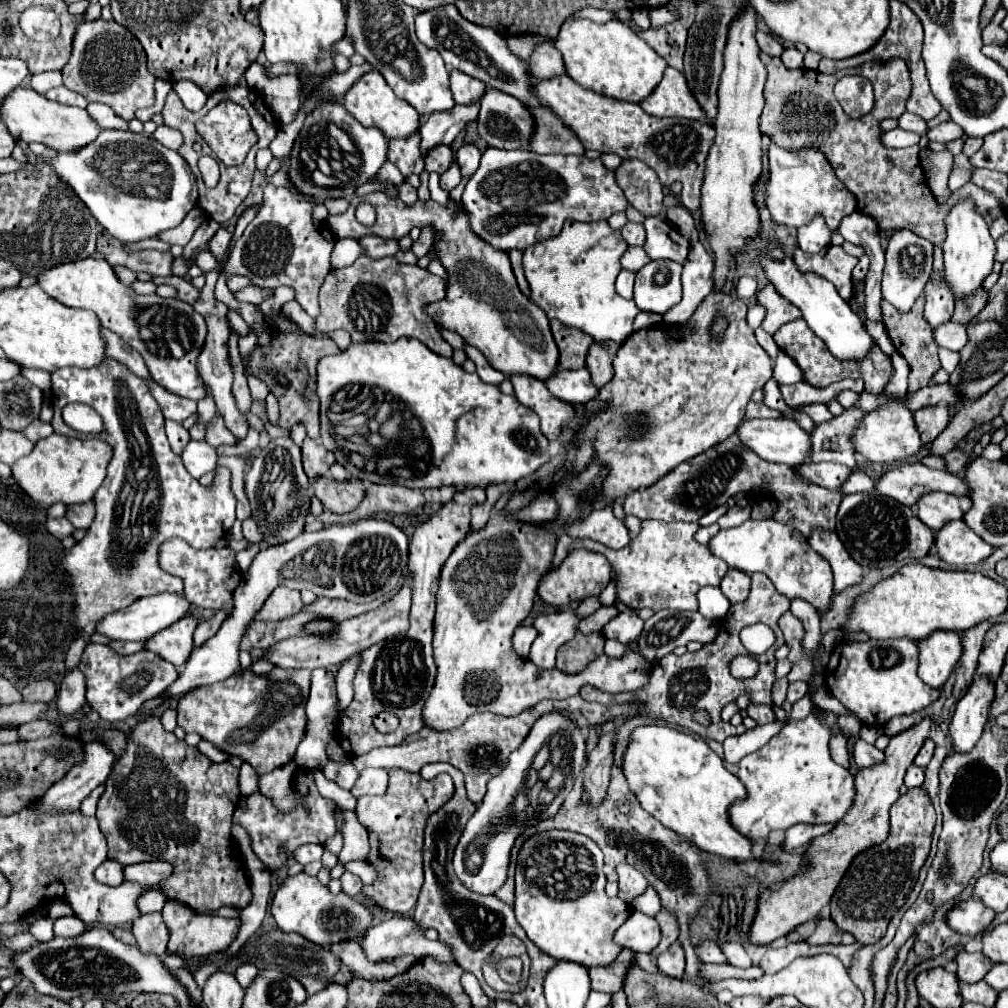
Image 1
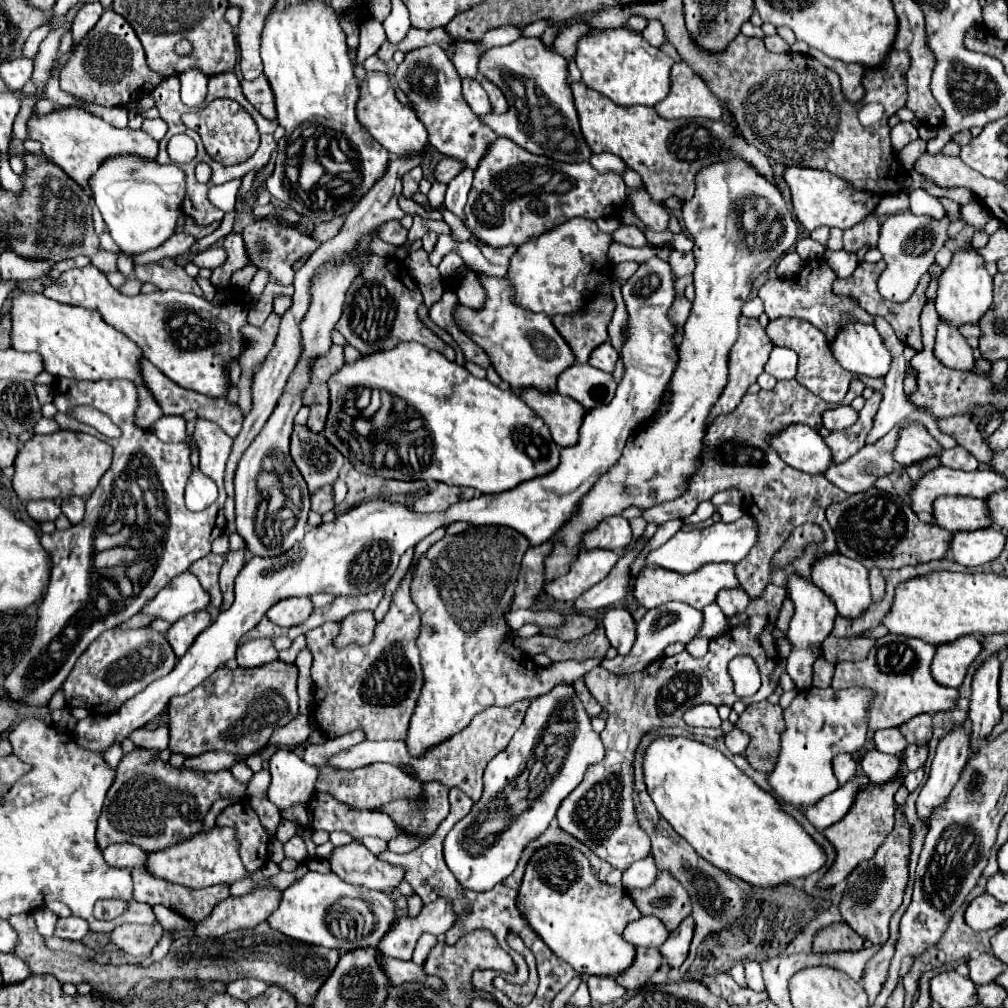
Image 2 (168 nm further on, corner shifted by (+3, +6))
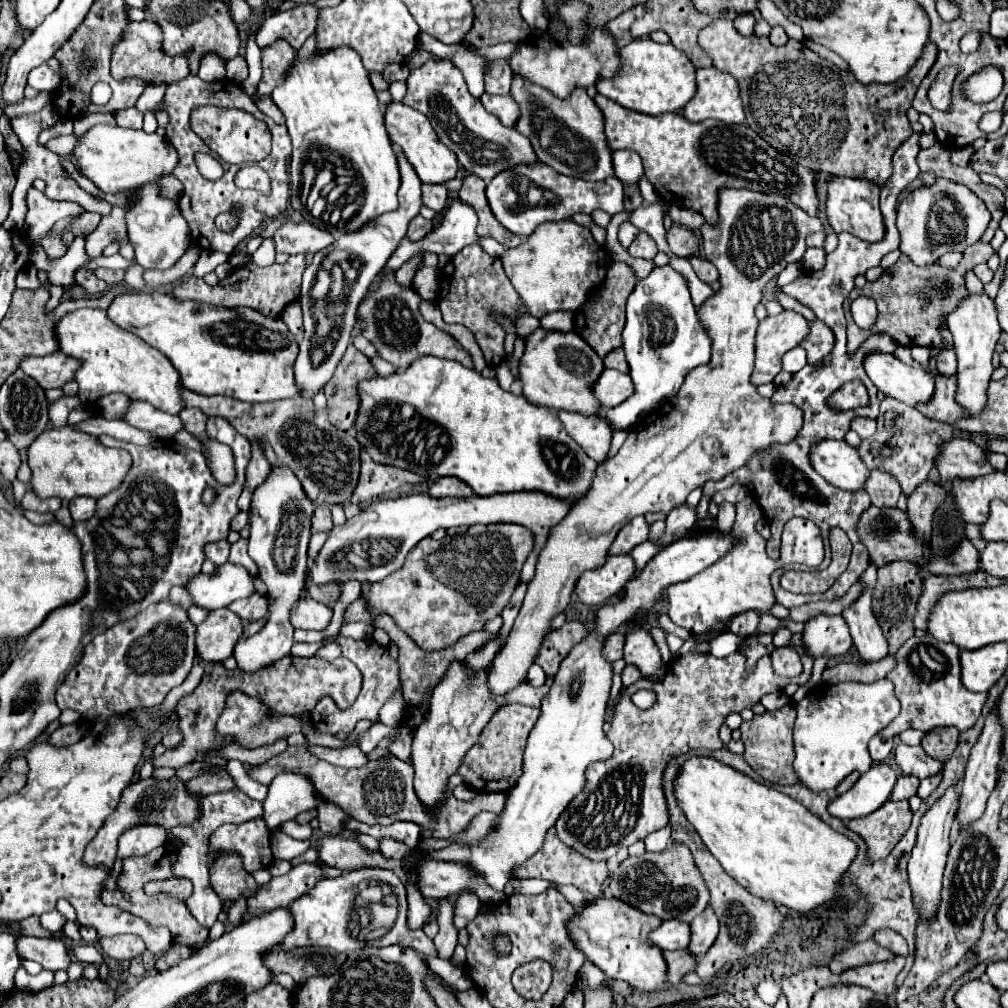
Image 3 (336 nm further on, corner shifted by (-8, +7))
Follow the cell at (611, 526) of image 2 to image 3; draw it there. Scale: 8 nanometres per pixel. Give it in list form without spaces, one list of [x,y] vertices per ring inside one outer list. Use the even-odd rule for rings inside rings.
[[[637,516],[627,526],[621,528],[621,532],[617,534],[609,552],[611,554],[629,554],[635,546],[647,542],[647,538],[649,538],[649,524],[645,522],[643,516]]]

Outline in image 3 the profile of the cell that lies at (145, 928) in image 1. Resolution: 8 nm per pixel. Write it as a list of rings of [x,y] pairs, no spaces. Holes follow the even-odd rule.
[[[135,934],[99,938],[99,946],[113,960],[133,960],[145,952],[143,940],[139,940],[139,936],[135,936]]]

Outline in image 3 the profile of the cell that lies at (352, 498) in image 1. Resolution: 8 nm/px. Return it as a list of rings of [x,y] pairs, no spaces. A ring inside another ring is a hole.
[[[315,506],[313,512],[313,520],[311,520],[311,532],[331,532],[333,522],[331,522],[331,512],[329,506]]]

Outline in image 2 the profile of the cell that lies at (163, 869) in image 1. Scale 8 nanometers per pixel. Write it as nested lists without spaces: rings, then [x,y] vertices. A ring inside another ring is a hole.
[[[214,825],[210,831],[194,835],[192,839],[168,847],[164,851],[148,853],[144,867],[154,877],[180,883],[184,887],[200,889],[216,883],[234,883],[246,875],[246,869],[240,861],[240,845],[236,845],[236,829]]]

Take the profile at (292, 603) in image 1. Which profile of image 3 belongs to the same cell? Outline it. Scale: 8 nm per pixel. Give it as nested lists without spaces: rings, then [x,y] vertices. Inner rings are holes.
[[[305,596],[293,608],[291,624],[293,628],[301,628],[301,630],[325,630],[331,624],[331,616],[333,610],[329,606]]]

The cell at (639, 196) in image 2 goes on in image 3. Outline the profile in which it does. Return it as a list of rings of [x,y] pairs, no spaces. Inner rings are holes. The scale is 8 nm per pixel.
[[[673,224],[673,228],[667,232],[667,242],[671,252],[681,258],[689,258],[701,248],[701,240],[695,236],[695,232],[679,224]]]

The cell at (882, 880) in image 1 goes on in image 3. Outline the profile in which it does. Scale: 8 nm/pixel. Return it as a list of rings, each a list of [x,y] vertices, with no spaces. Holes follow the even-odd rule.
[[[879,930],[873,940],[897,956],[907,956],[907,942],[893,930]]]

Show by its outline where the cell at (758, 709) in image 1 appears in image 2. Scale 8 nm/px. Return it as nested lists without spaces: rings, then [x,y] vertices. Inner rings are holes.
[[[768,701],[752,703],[740,715],[736,727],[750,733],[750,745],[746,749],[746,759],[756,771],[770,771],[776,761],[776,749],[780,743],[780,733],[784,731],[784,719],[780,705]]]

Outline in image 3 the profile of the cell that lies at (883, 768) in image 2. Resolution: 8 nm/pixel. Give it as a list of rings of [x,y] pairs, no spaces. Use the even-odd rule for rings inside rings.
[[[899,776],[895,788],[893,788],[893,796],[891,800],[909,800],[917,794],[919,788],[919,780],[915,776]]]

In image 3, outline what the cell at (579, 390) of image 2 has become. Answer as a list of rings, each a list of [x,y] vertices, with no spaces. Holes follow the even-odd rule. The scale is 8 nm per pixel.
[[[603,370],[593,392],[599,398],[603,410],[607,410],[607,408],[619,406],[623,400],[627,400],[627,396],[631,396],[631,392],[635,392],[635,386],[631,384],[629,374],[623,374],[619,370]]]

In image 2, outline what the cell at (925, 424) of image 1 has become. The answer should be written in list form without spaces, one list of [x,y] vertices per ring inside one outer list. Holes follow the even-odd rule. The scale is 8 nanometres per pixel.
[[[960,413],[960,417],[940,417],[940,419],[936,419],[936,423],[940,425],[942,433],[954,437],[958,441],[958,445],[968,449],[978,461],[982,461],[986,465],[990,463],[992,451],[982,441],[982,433],[974,425],[972,417],[964,417],[964,413]]]

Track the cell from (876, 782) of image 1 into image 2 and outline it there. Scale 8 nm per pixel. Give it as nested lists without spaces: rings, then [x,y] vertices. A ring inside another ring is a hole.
[[[900,773],[900,781],[892,781],[892,785],[884,785],[884,789],[876,789],[876,785],[868,785],[868,789],[864,789],[864,793],[856,797],[856,805],[852,805],[848,815],[840,819],[836,825],[830,825],[828,829],[824,829],[824,837],[836,849],[836,861],[826,871],[826,875],[818,881],[820,889],[830,889],[842,883],[860,861],[870,859],[876,853],[876,849],[884,843],[886,835],[892,831],[892,825],[894,825],[894,793],[902,785],[902,779],[904,779],[904,773]]]

